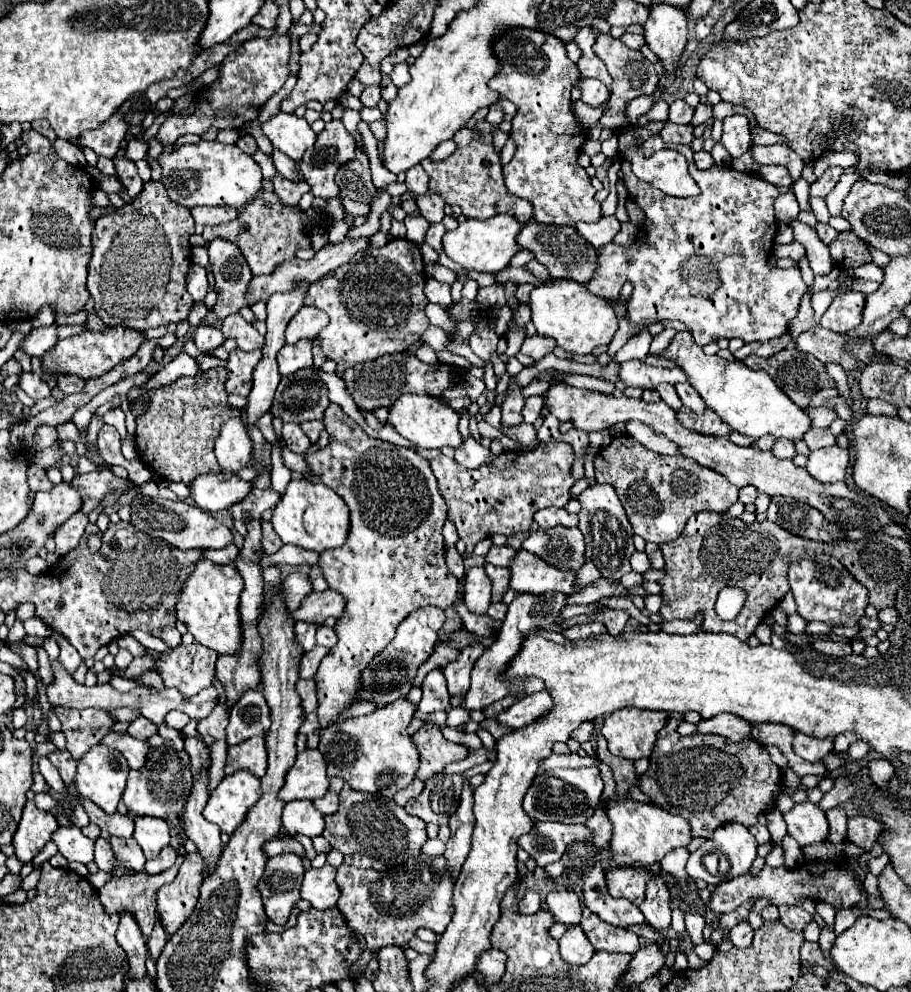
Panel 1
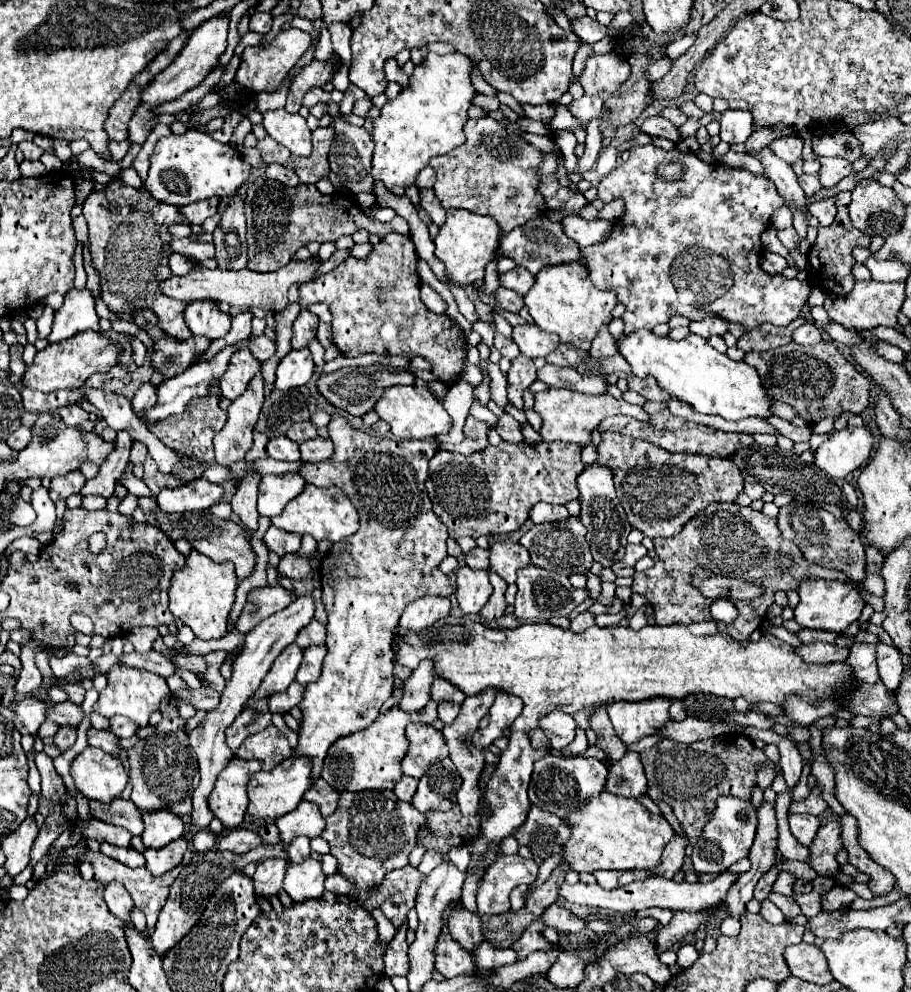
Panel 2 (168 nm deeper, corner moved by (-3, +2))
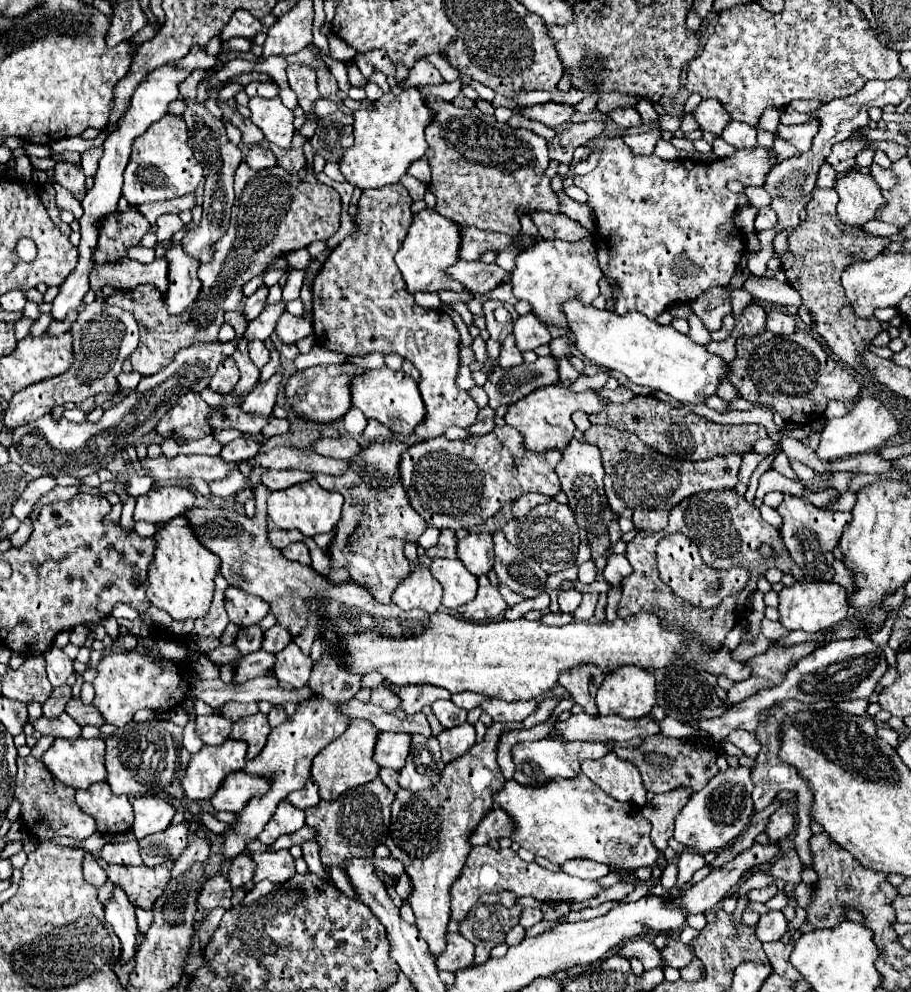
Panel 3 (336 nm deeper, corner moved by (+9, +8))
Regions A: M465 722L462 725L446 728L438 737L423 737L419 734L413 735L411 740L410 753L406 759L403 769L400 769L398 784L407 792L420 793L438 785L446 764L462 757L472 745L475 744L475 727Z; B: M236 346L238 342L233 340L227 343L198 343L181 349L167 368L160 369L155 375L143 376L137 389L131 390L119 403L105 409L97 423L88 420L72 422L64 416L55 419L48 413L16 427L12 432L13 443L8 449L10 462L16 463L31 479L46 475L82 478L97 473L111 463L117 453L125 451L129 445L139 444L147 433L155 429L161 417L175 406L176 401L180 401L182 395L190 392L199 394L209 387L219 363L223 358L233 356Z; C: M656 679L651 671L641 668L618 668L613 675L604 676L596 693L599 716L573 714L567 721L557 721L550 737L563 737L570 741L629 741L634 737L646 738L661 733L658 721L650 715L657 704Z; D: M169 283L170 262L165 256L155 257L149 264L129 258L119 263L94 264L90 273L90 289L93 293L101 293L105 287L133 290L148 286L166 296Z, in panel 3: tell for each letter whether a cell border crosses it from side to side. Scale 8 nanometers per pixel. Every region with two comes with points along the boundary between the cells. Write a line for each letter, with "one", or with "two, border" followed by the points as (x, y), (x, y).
A: two, border (436, 737), (441, 758), (446, 763)
B: one
C: two, border (649, 714), (636, 718), (624, 718), (618, 714), (599, 716)
D: one

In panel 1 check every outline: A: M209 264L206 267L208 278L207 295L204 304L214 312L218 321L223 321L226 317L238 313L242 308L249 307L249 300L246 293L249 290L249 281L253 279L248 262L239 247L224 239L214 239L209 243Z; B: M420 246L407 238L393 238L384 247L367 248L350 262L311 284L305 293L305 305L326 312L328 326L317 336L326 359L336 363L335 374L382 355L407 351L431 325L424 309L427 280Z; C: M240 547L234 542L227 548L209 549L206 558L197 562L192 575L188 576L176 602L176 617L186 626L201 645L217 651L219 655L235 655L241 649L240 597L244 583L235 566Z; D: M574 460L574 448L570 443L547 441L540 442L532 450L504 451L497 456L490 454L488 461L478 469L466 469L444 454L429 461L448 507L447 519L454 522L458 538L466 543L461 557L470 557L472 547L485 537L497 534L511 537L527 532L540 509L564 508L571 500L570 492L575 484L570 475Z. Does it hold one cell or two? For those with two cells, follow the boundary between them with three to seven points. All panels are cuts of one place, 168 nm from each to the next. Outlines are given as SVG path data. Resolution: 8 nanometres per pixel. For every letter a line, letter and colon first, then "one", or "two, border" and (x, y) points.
A: two, border (209, 263), (215, 282), (214, 290), (217, 298), (212, 306), (213, 308)
B: one
C: two, border (206, 558), (221, 564), (234, 564)
D: one

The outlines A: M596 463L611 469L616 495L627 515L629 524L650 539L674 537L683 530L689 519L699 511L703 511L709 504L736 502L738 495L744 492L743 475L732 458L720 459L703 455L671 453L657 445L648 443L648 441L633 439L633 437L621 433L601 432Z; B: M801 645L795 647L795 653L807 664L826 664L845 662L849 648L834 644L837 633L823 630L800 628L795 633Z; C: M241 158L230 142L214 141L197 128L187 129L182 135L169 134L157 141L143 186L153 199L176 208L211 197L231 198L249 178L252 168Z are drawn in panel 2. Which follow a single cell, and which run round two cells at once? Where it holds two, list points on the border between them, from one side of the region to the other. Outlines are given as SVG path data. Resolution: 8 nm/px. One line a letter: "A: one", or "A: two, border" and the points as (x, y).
A: one
B: two, border (802, 644), (812, 641), (825, 641), (833, 644)
C: one

